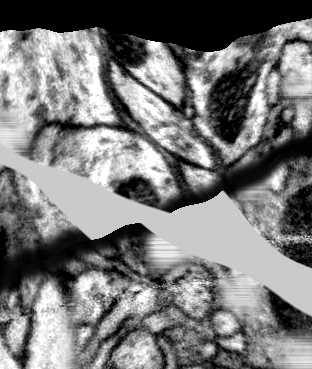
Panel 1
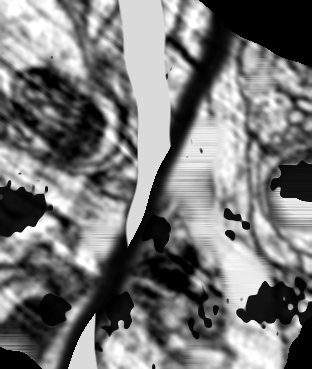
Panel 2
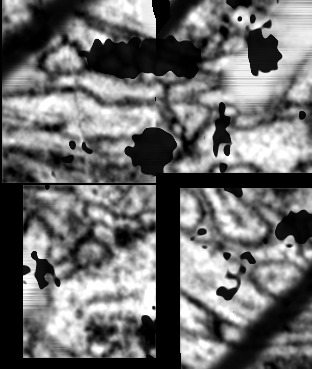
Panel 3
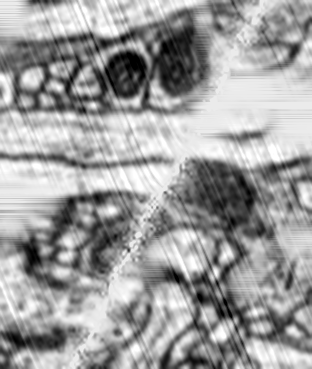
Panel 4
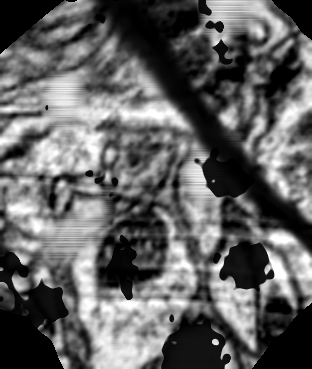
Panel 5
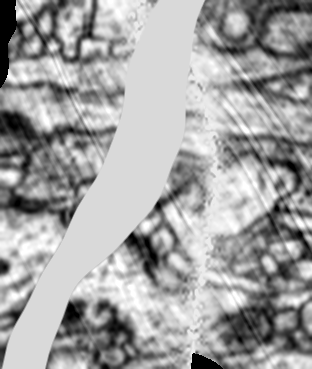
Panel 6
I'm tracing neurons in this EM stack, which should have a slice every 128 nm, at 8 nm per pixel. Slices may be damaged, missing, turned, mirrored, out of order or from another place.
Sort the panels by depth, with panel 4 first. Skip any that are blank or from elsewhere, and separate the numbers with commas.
4, 3, 6, 2, 5, 1

